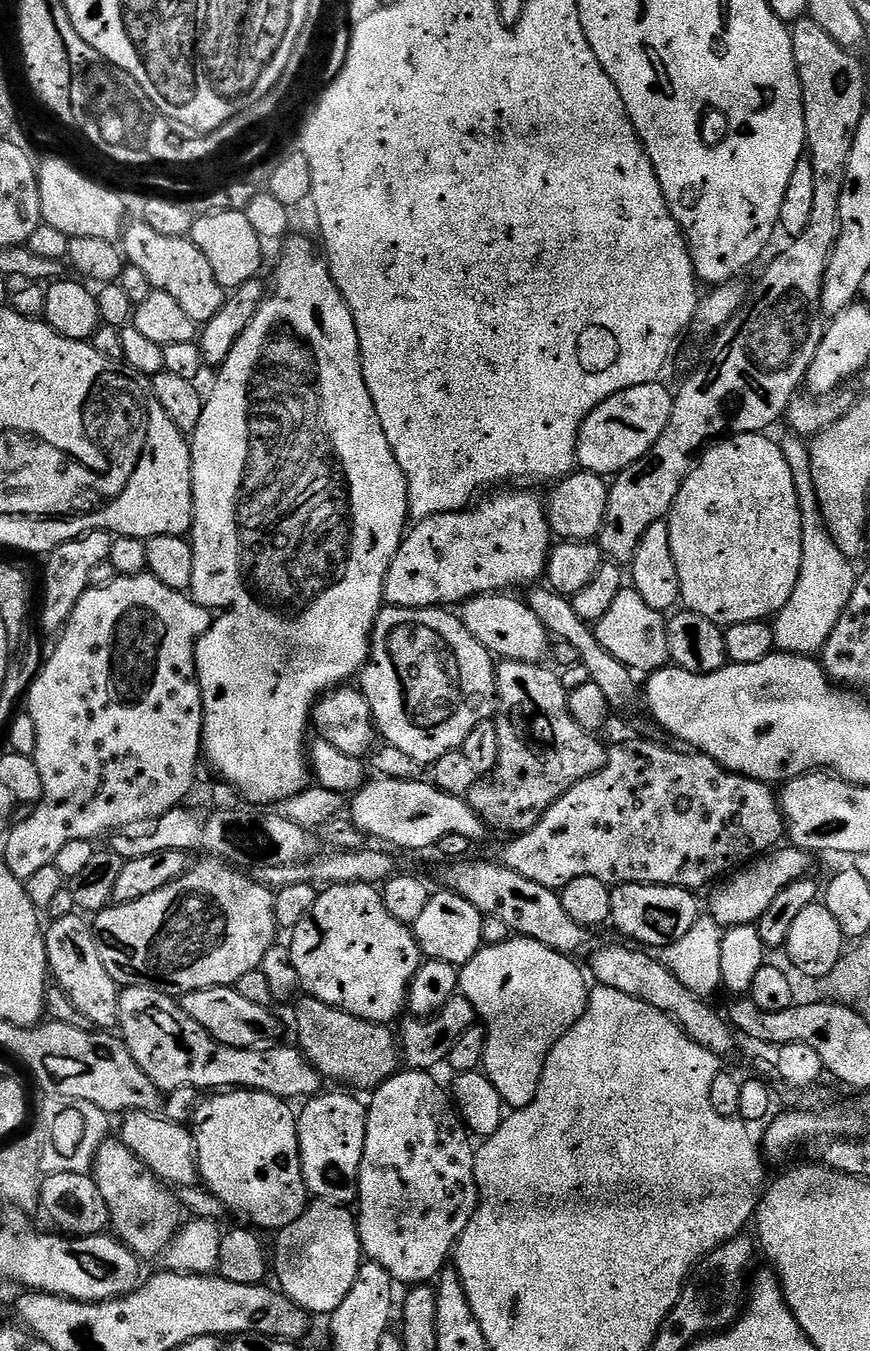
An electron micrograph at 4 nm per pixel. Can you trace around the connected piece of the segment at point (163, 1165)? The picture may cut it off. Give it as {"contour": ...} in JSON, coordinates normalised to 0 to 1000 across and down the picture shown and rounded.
{"contour":[[[148,823],[141,827],[136,843],[190,876],[203,880],[226,879],[230,866],[225,864],[225,842],[215,831],[195,829],[174,823]]]}

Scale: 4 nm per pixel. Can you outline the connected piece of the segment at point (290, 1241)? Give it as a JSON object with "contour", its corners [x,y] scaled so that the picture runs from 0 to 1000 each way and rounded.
{"contour":[[[359,890],[333,907],[321,910],[318,915],[315,944],[322,947],[321,956],[355,973],[389,970],[393,961],[402,958],[416,935],[408,899],[390,891]]]}

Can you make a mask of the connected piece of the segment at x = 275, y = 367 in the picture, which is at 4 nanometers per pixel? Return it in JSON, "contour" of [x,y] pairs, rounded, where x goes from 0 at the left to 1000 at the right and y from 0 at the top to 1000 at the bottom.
{"contour":[[[338,175],[330,178],[331,184],[317,195],[317,214],[314,216],[311,214],[310,218],[305,218],[297,232],[292,232],[292,238],[283,241],[274,253],[269,253],[269,259],[264,259],[260,268],[247,276],[248,282],[244,284],[244,291],[238,291],[232,309],[228,309],[228,315],[218,321],[218,402],[223,410],[223,428],[218,440],[240,454],[247,454],[239,469],[225,475],[225,501],[232,511],[234,523],[232,557],[238,565],[240,563],[245,570],[253,574],[252,577],[279,591],[282,589],[290,595],[318,597],[344,589],[355,583],[354,539],[356,542],[363,522],[378,512],[399,507],[403,500],[405,503],[413,501],[423,491],[423,484],[428,481],[428,464],[432,463],[434,454],[444,447],[441,432],[471,388],[467,351],[462,351],[462,345],[457,345],[457,339],[453,339],[453,333],[448,333],[448,327],[444,327],[444,318],[439,318],[439,312],[434,312],[434,303],[430,303],[430,295],[425,295],[425,289],[421,289],[407,232],[402,232],[402,226],[398,226],[389,212],[383,209],[377,193],[366,186],[364,181],[362,184],[349,175]]]}

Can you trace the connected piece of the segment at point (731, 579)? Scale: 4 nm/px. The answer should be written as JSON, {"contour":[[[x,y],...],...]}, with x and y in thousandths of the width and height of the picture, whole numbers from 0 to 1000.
{"contour":[[[863,320],[838,323],[817,329],[803,338],[784,363],[779,363],[779,369],[766,383],[785,449],[829,463],[891,457],[908,446],[917,422],[922,422],[922,377],[917,375],[917,363],[900,331],[885,323]]]}

